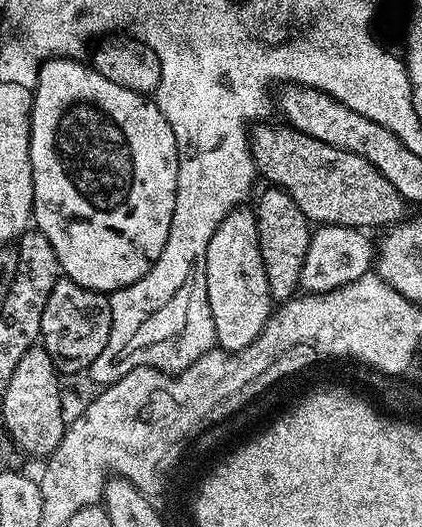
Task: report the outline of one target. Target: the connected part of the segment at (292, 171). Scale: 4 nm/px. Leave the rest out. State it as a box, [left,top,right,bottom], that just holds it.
[250,121,405,229]

